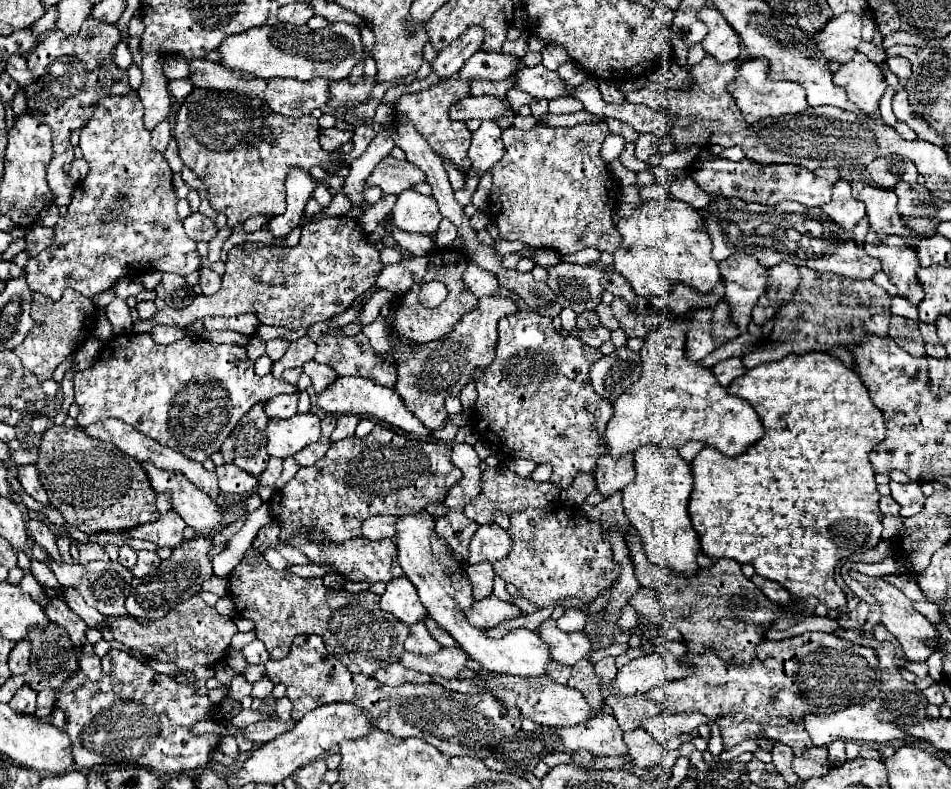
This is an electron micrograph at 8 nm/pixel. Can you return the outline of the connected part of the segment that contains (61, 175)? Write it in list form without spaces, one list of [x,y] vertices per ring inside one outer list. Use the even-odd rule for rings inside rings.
[[[89,17],[75,37],[67,37],[57,29],[45,33],[27,59],[29,71],[35,77],[35,81],[25,89],[27,113],[45,123],[53,133],[53,159],[47,169],[47,181],[53,193],[53,203],[59,207],[67,205],[71,201],[71,193],[75,191],[75,183],[63,171],[63,165],[75,159],[69,135],[87,125],[95,107],[99,105],[101,95],[127,95],[131,91],[127,71],[113,63],[113,51],[119,41],[121,35],[115,25]]]

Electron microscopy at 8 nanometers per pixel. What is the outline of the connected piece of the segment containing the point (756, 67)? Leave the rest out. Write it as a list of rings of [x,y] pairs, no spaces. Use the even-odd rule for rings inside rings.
[[[749,59],[749,61],[741,63],[737,77],[727,85],[727,91],[733,95],[737,107],[741,109],[741,113],[749,125],[765,119],[765,117],[781,117],[781,115],[801,113],[807,107],[805,89],[799,83],[771,81],[767,77],[767,61],[765,59]]]

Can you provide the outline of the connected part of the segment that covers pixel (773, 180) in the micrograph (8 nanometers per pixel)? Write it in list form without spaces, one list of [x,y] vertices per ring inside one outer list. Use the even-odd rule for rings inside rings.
[[[717,157],[707,159],[697,165],[687,167],[689,177],[709,195],[721,197],[737,197],[747,203],[761,203],[761,205],[777,205],[781,201],[797,201],[807,207],[821,207],[831,201],[831,191],[835,181],[839,179],[837,169],[815,169],[807,171],[805,167],[793,164],[767,164],[755,163],[747,158],[741,161],[731,161]]]

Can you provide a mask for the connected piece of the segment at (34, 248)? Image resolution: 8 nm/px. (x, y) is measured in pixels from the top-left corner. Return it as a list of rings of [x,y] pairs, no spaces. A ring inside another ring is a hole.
[[[37,225],[37,227],[31,227],[31,229],[27,229],[27,233],[25,233],[25,243],[27,243],[27,247],[25,247],[25,251],[29,253],[29,257],[35,257],[35,255],[39,255],[43,249],[47,249],[51,243],[53,243],[53,229],[49,229],[49,227],[41,227],[41,225]]]

